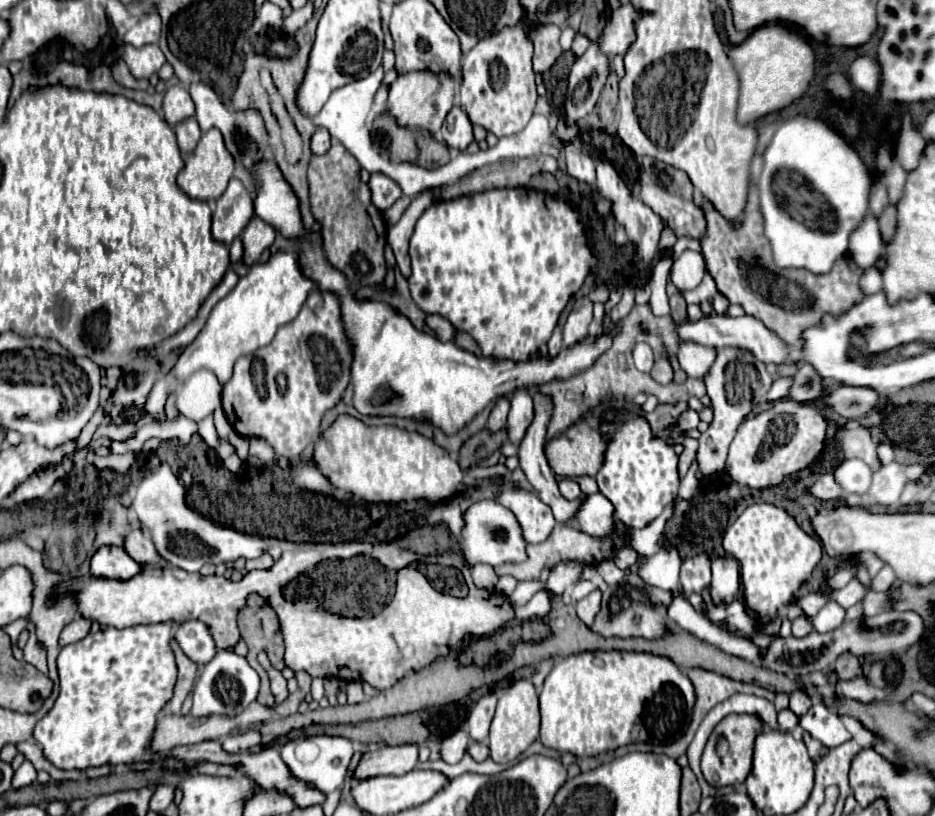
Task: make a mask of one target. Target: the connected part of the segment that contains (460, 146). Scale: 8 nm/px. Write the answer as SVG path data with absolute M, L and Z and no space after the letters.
M452 106L452 110L448 112L448 116L442 124L442 136L450 148L456 148L462 152L474 140L472 122L468 120L466 112L460 106Z

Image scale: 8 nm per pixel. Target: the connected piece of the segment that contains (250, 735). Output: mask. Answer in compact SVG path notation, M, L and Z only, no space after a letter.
M248 730L244 734L230 734L224 738L222 748L228 754L238 754L238 752L246 752L248 748L260 744L260 732L258 730Z

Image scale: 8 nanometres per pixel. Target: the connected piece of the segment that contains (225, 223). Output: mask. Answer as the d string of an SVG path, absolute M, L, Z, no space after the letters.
M232 178L226 192L218 198L216 210L212 212L212 236L226 246L244 230L248 220L254 216L252 192L238 180Z

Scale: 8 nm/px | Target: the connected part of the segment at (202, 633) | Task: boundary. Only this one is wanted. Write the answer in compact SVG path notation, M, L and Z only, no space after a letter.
M188 620L174 624L174 638L182 652L196 664L206 664L216 654L216 644L208 634L208 628L200 620Z

